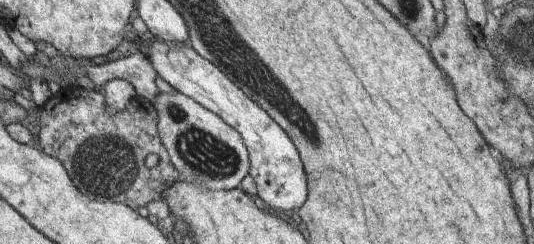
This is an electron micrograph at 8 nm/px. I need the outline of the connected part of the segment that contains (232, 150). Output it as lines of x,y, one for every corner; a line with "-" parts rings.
159,92
153,103
159,111
158,127
163,138
163,144
175,167
180,170
182,177
187,181
197,182
209,189
228,190
235,189
249,174
249,152
244,144
241,134
224,122
215,112
208,110
199,102
192,100
181,92

